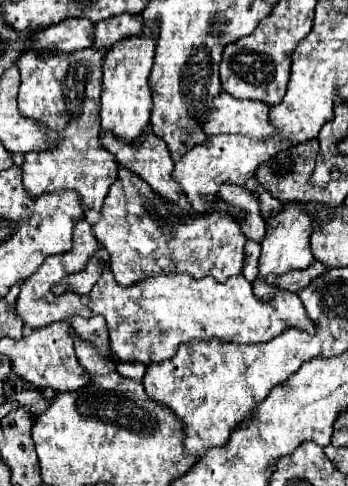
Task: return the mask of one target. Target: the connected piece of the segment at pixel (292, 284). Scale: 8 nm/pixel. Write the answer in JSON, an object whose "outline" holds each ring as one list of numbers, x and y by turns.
{"outline":[[315,262,313,266,305,268,305,270,297,270,297,272,287,272,281,276,265,276,271,284,277,284,277,288,287,290,287,292,299,292,301,288,307,288,307,284,311,284,313,278,325,274,325,270,329,270,325,264]]}

